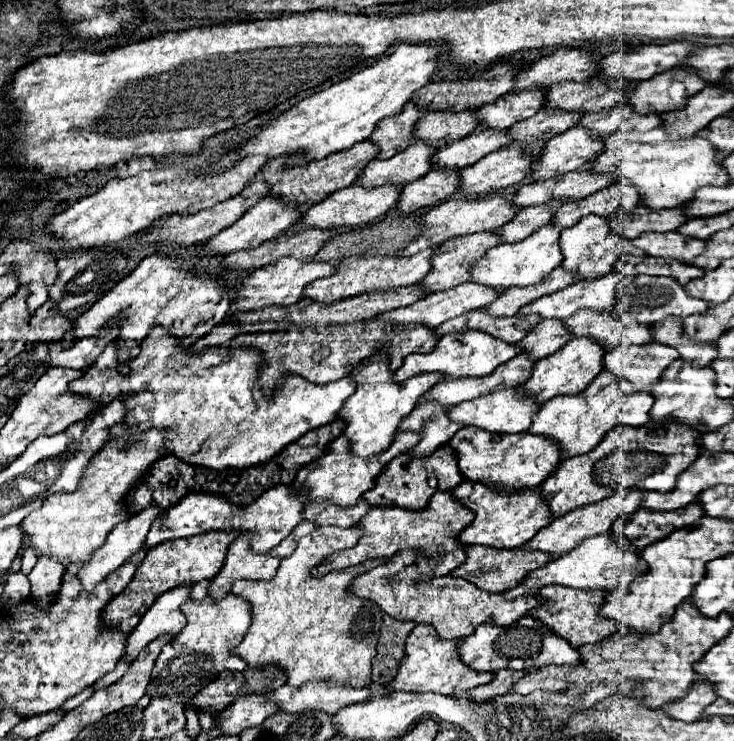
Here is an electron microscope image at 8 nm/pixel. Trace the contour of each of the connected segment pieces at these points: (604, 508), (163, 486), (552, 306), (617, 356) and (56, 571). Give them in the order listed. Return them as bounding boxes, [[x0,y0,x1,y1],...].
[[526,490,644,558],[130,418,346,512],[520,272,634,320],[604,342,678,392],[28,556,64,606]]

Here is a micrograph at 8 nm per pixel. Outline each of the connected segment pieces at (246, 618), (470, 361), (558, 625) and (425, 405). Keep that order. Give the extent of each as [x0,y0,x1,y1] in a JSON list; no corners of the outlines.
[[146,594,252,704],[394,330,522,382],[530,586,620,648],[400,402,462,456]]

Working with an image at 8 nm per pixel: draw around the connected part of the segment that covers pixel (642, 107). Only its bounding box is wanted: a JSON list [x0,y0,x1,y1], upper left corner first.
[626,66,708,114]

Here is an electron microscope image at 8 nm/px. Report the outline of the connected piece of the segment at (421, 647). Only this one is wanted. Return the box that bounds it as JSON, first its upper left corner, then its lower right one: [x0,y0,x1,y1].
[388,624,494,694]

